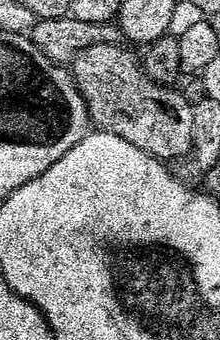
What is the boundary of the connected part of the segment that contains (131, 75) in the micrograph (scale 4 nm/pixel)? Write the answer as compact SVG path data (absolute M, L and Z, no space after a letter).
M96 42L91 48L83 48L79 56L71 63L73 83L83 96L85 110L89 113L90 123L103 132L111 132L111 136L119 136L127 140L127 144L135 144L143 152L153 158L162 160L180 160L193 148L191 136L193 102L185 99L172 85L157 83L149 78L142 66L142 59L131 51L124 50L124 45L115 42Z

